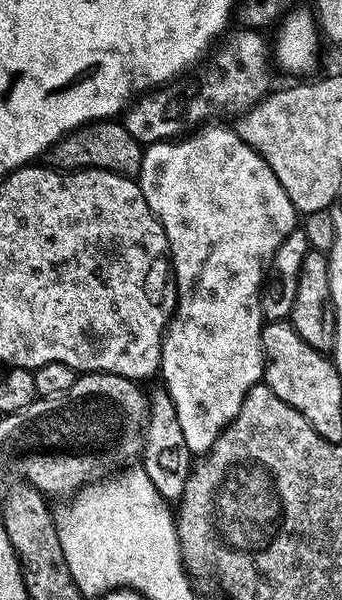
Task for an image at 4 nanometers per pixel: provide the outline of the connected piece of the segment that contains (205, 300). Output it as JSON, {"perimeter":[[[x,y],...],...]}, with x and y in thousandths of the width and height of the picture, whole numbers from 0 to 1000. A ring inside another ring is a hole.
{"perimeter":[[[614,208],[599,215],[570,217],[518,235],[480,238],[442,238],[415,253],[409,288],[398,295],[406,315],[421,322],[421,335],[433,335],[433,348],[468,368],[480,388],[491,395],[497,410],[497,437],[503,440],[503,472],[520,477],[520,513],[509,525],[494,527],[491,543],[474,562],[474,610],[468,632],[477,632],[480,648],[503,662],[503,675],[515,682],[515,695],[526,702],[526,715],[538,722],[544,745],[558,760],[588,762],[620,748],[620,742],[643,728],[643,722],[702,688],[702,675],[713,675],[713,662],[772,632],[772,600],[766,595],[766,548],[772,533],[760,515],[766,475],[778,463],[781,450],[830,395],[854,388],[877,372],[877,358],[860,353],[860,338],[851,320],[836,318],[807,302],[807,288],[784,282],[784,275],[734,245],[713,242],[713,235],[661,208]]]}

